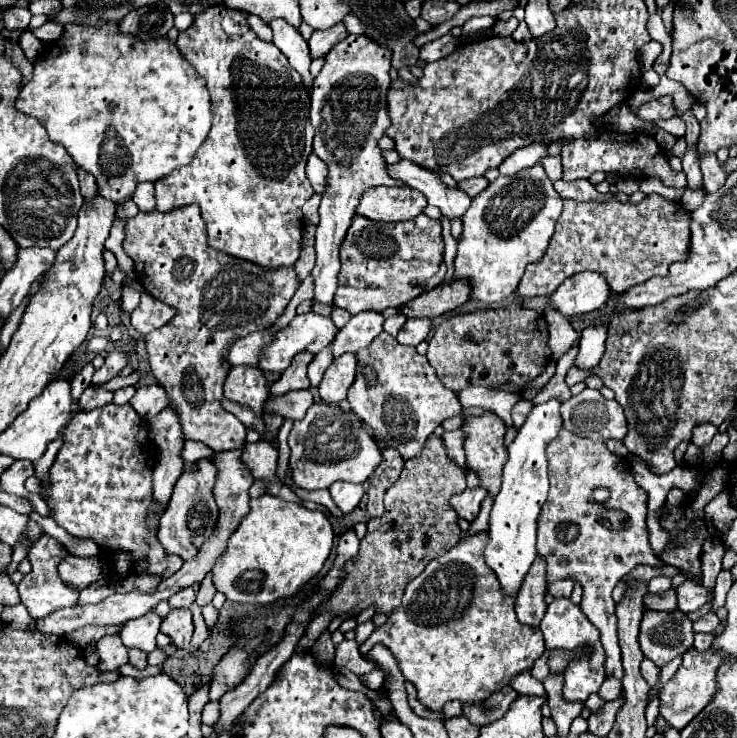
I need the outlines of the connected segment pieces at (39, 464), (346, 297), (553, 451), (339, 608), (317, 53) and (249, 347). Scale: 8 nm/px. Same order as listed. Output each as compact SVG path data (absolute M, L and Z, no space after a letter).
M63 430L59 433L59 436L54 441L50 442L43 456L37 461L33 462L35 468L35 475L42 482L49 481L49 469L52 466L58 451L63 445Z
M423 214L413 220L397 222L391 228L381 222L355 216L347 232L347 238L341 244L341 270L339 270L339 284L335 292L335 306L347 310L351 316L365 310L383 312L387 308L399 308L423 292L425 282L439 270L441 262L443 262L443 236L441 236L439 220L433 220Z
M561 428L559 436L547 444L545 454L549 460L551 490L549 490L547 502L543 504L541 516L539 516L537 548L539 548L539 556L547 564L547 582L571 578L581 584L581 588L583 588L581 612L601 632L601 642L603 642L603 648L607 654L607 660L605 660L607 676L623 678L621 648L617 642L617 616L615 616L615 602L611 598L611 590L623 576L627 576L639 564L649 564L653 568L665 566L649 546L649 534L647 534L647 524L645 524L647 492L633 480L627 460L609 452L609 448L603 442L585 440L581 436L575 436L569 430Z
M431 434L429 440L425 440L425 448L421 450L421 456L409 458L405 462L401 478L387 490L385 514L381 518L371 518L367 522L369 530L367 530L367 536L361 540L361 552L359 552L357 560L345 564L347 576L345 576L343 584L337 588L337 592L321 606L321 612L331 608L335 612L335 616L339 616L347 610L353 610L353 608L363 610L363 608L375 604L377 612L391 614L393 608L397 608L401 604L405 586L413 578L417 578L431 560L449 552L449 548L453 548L461 540L461 528L457 524L459 516L451 508L449 500L451 500L451 496L463 492L465 488L467 488L465 486L465 470L461 470L451 458L447 458L441 438Z
M335 24L333 28L329 30L317 30L313 32L311 40L309 40L309 50L311 50L311 56L313 58L321 58L329 52L329 48L333 48L333 44L345 40L347 36L347 30L345 30L345 24Z
M265 330L261 332L253 332L253 334L247 334L239 340L233 342L229 354L227 354L227 362L229 366L245 366L245 364L255 364L259 362L259 350L273 338L273 334L267 334Z

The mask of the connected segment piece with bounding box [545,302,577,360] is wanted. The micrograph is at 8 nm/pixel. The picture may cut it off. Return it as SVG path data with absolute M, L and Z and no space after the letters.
M549 302L545 306L545 320L549 324L549 334L551 334L549 346L553 350L553 360L559 360L577 340L577 332L569 324L569 320L561 316Z

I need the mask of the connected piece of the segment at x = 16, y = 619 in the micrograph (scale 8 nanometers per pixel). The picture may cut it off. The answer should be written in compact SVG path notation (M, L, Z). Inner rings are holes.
M21 603L13 606L5 606L3 612L1 612L1 622L3 624L9 624L13 628L19 628L19 630L33 630L35 628L35 620L29 616L27 618L27 610Z

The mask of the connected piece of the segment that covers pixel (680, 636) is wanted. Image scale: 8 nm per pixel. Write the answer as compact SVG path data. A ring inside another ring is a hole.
M647 610L641 620L639 644L643 656L653 660L657 666L665 666L675 656L685 654L693 646L693 628L685 612L657 612Z

